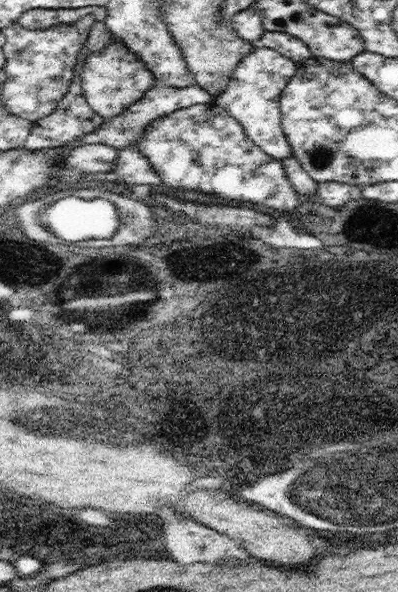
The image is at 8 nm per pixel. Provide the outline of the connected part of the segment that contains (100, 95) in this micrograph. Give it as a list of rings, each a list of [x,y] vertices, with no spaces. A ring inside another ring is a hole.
[[[113,37],[105,48],[89,54],[80,75],[86,101],[104,119],[111,119],[125,112],[132,104],[141,100],[158,81],[145,62],[117,37]]]

